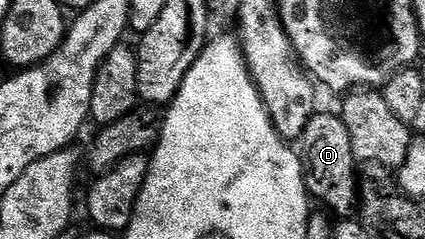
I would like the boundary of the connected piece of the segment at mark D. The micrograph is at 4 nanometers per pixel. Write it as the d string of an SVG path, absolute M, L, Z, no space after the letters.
M315 113L301 134L299 154L301 171L305 175L305 188L309 190L310 196L316 202L318 199L322 203L318 204L334 216L352 216L359 207L359 178L353 168L355 160L351 149L351 133L347 133L347 125L341 120L340 114Z

